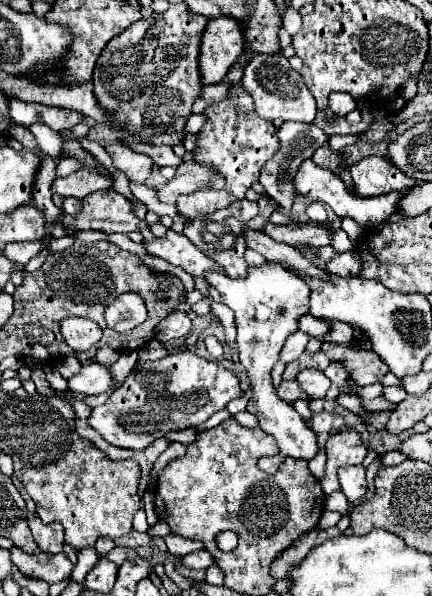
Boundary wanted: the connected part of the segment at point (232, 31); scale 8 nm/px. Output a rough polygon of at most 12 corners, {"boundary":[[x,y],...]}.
{"boundary":[[210,19],[200,47],[204,83],[220,83],[242,55],[244,25]]}

